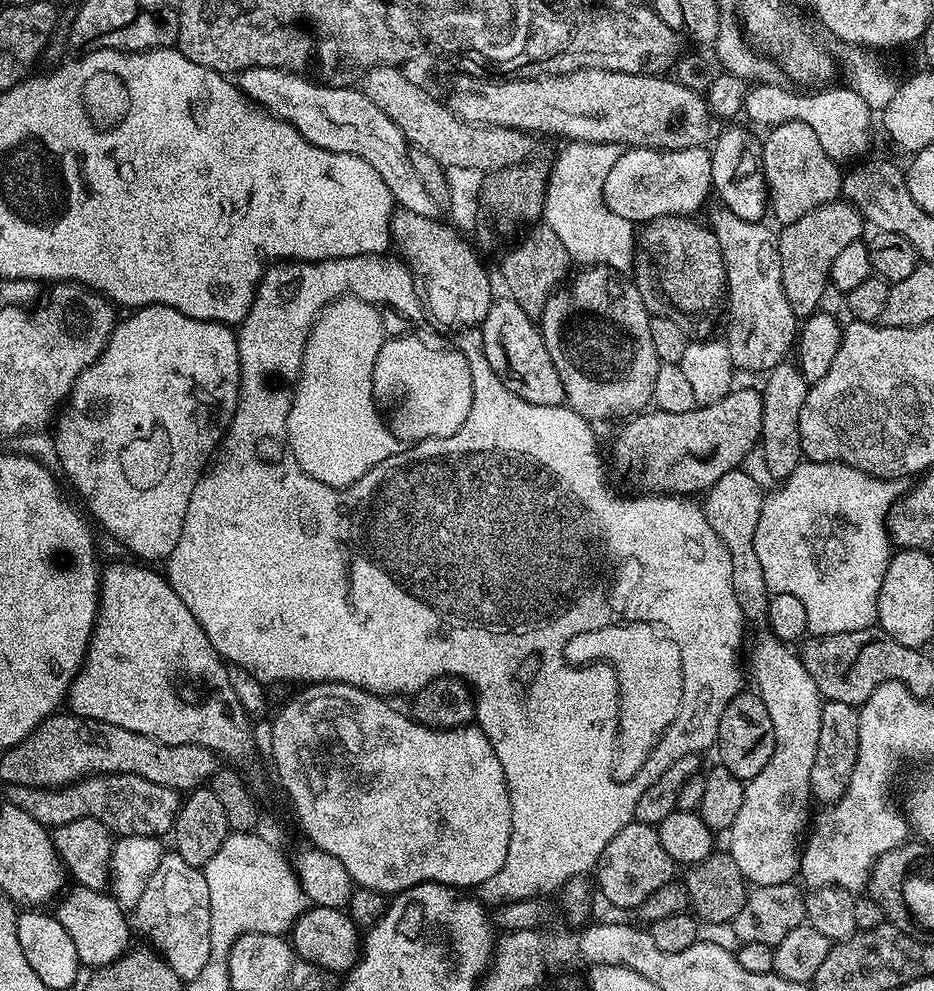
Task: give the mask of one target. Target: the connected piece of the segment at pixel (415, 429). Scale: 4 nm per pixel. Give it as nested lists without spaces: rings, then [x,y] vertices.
[[[398,336],[385,339],[375,359],[372,389],[379,397],[402,396],[402,405],[408,405],[408,412],[399,413],[395,419],[401,423],[401,432],[417,433],[423,438],[448,438],[454,436],[464,424],[473,402],[473,379],[470,378],[470,366],[459,349],[434,350],[414,336]]]

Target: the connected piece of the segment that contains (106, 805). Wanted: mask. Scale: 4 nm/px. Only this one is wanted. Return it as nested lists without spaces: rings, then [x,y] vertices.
[[[91,776],[87,780],[80,780],[77,784],[57,790],[12,786],[7,791],[7,799],[14,806],[26,810],[26,814],[30,814],[30,818],[40,824],[57,829],[75,820],[93,816],[117,837],[164,838],[167,832],[169,835],[173,831],[182,803],[181,793],[166,786],[158,786],[154,782],[146,782],[146,778],[137,776]]]

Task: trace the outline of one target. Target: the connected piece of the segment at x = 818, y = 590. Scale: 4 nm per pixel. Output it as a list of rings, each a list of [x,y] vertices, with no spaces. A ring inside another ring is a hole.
[[[802,462],[790,474],[790,478],[783,481],[772,493],[768,492],[761,502],[761,517],[758,518],[757,529],[753,534],[753,549],[755,550],[762,571],[765,575],[766,586],[769,593],[792,594],[798,598],[806,608],[807,631],[813,637],[829,636],[830,634],[846,634],[862,630],[863,628],[873,627],[877,623],[876,607],[878,606],[878,594],[882,586],[882,578],[886,574],[886,566],[890,559],[890,541],[888,539],[888,525],[886,517],[892,508],[892,503],[898,498],[897,481],[877,480],[873,476],[867,476],[864,472],[859,472],[857,468],[846,467],[844,464],[813,464]]]

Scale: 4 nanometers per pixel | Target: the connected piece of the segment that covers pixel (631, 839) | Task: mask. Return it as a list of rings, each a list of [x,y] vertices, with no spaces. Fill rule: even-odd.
[[[633,822],[622,826],[622,830],[618,830],[618,834],[614,834],[610,842],[606,842],[606,850],[602,850],[596,863],[594,877],[596,876],[596,884],[600,887],[601,894],[614,907],[636,910],[642,902],[646,902],[646,898],[650,898],[650,894],[654,894],[654,890],[659,890],[662,886],[666,886],[666,882],[673,880],[677,875],[676,872],[678,866],[670,858],[670,854],[666,854],[666,850],[662,847],[662,838],[658,838],[656,828],[650,824]]]

